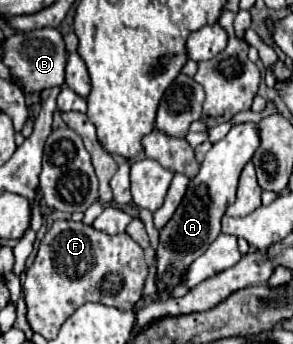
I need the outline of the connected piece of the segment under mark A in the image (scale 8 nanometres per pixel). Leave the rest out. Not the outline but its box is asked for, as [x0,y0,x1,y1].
[155,123,259,297]

